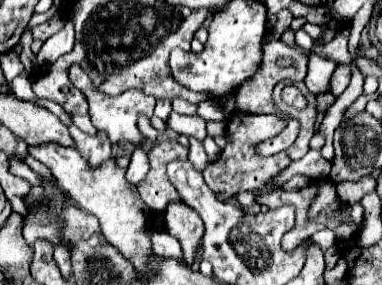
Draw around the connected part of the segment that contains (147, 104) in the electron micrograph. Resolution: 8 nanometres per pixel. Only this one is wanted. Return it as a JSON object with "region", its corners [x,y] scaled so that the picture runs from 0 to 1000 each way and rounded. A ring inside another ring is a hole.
{"region":[[[199,228],[183,242],[183,277],[230,340],[230,361],[236,361],[236,418],[241,418],[241,432],[246,432],[251,453],[262,453],[262,460],[272,460],[283,474],[288,502],[325,502],[330,495],[330,502],[340,502],[351,516],[361,516],[361,509],[377,502],[377,474],[361,453],[361,418],[366,411],[398,411],[398,389],[403,389],[403,368],[408,368],[408,347],[403,340],[387,340],[387,333],[377,333],[372,319],[356,319],[356,312],[325,319],[309,340],[283,340],[283,333],[251,319],[251,305],[241,305],[230,291],[230,263],[220,263],[220,249],[204,242]]]}

